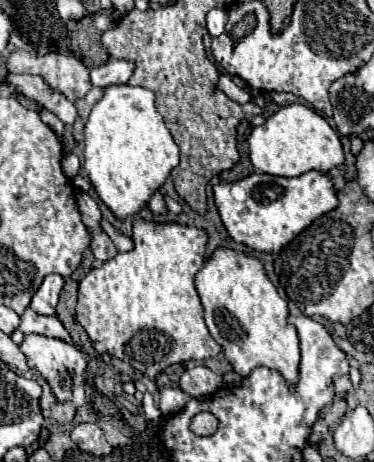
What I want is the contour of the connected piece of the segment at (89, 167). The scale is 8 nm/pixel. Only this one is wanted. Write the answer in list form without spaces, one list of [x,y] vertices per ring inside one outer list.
[[[110,86],[104,90],[102,100],[92,108],[90,118],[84,128],[84,170],[100,196],[100,200],[112,210],[118,220],[124,220],[130,214],[138,214],[152,194],[162,188],[170,170],[178,164],[178,146],[172,140],[162,116],[156,112],[154,94],[140,86]]]

